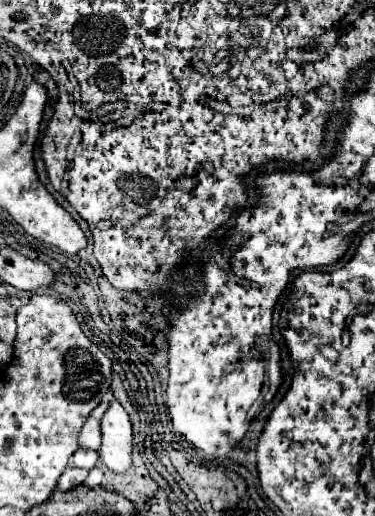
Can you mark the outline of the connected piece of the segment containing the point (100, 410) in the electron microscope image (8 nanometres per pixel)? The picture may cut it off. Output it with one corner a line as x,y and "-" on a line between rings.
100,403
90,417
86,419
80,435
78,435
78,445
84,449
100,449
100,419
104,415
104,411
108,409
108,403

